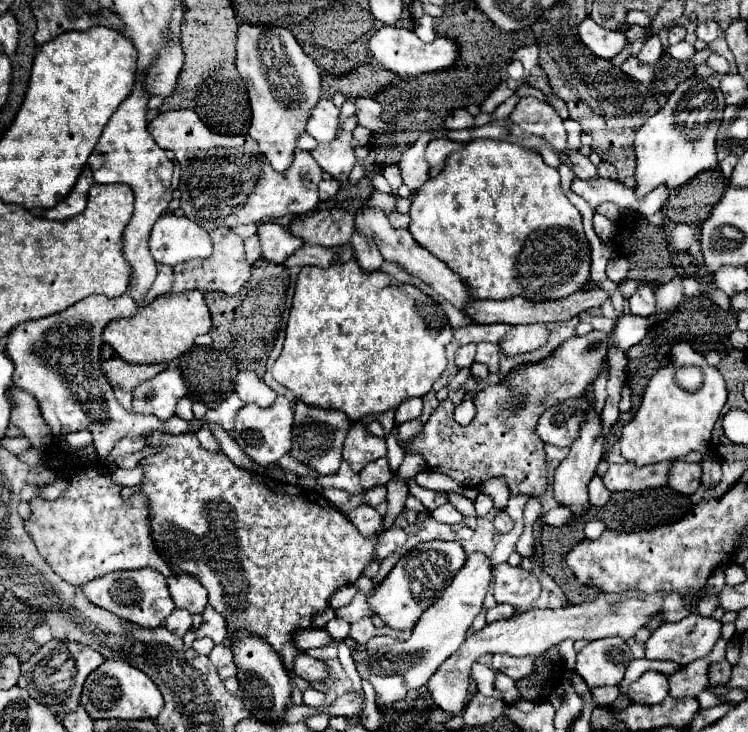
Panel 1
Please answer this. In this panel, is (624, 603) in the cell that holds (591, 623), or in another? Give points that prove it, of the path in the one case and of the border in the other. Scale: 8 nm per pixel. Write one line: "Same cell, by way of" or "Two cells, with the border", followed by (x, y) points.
Same cell, by way of (607, 610)

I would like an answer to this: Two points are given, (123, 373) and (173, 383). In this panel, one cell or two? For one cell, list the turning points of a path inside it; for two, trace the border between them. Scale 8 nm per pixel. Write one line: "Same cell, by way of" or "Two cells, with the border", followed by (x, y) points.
Two cells, with the border (133, 391), (142, 382), (155, 378), (160, 372), (174, 366)

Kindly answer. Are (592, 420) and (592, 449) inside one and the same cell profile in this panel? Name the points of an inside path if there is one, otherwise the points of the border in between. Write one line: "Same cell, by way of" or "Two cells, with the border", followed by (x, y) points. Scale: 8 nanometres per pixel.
Same cell, by way of (590, 449)

